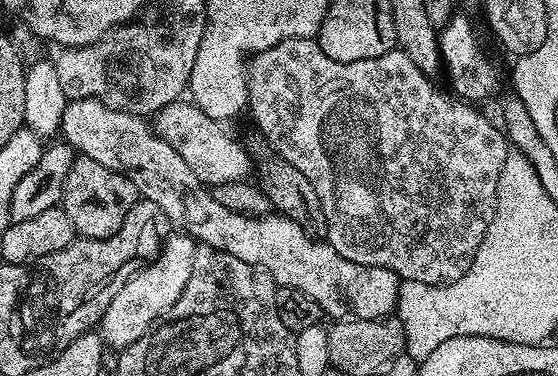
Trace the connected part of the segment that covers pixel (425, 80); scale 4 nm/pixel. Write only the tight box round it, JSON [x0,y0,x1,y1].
[245,39,508,285]

